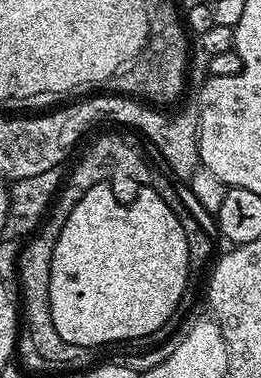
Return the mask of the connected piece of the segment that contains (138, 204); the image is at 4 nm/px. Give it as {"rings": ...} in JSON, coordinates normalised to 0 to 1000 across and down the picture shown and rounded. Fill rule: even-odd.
{"rings":[[[410,484],[360,489],[341,495],[341,505],[326,505],[326,516],[310,516],[310,537],[295,537],[295,548],[264,558],[264,579],[249,579],[249,601],[234,601],[234,622],[218,622],[218,653],[203,653],[203,696],[188,728],[188,812],[203,823],[203,865],[218,865],[218,886],[234,886],[249,907],[368,918],[364,913],[410,913],[421,902],[502,902],[513,892],[563,892],[575,881],[602,878],[655,836],[674,836],[686,799],[720,772],[716,733],[724,735],[732,709],[724,643],[709,632],[709,601],[693,601],[648,537],[590,495],[548,495],[529,503],[536,511],[506,526],[502,542],[467,542],[441,524],[425,495]]]}

